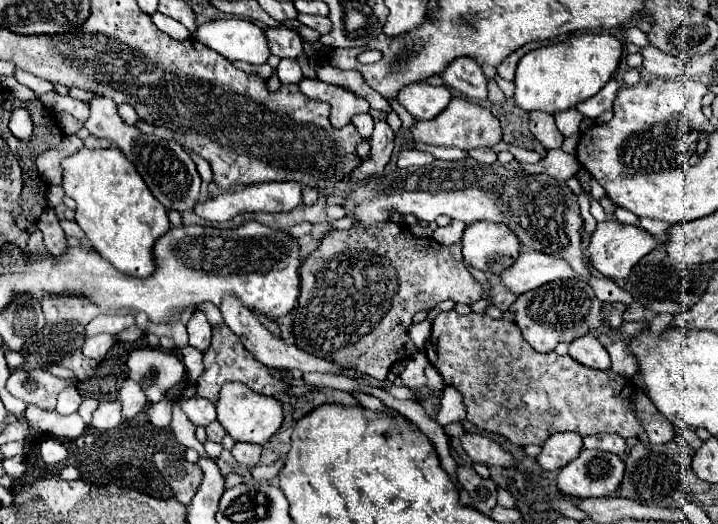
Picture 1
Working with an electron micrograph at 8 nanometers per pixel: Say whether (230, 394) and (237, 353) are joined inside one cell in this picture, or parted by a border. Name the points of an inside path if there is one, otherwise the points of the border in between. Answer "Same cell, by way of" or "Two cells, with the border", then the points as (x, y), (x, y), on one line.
Two cells, with the border (216, 404), (219, 401), (221, 388), (226, 383), (234, 381), (246, 384), (255, 392), (259, 392), (259, 394), (280, 399)

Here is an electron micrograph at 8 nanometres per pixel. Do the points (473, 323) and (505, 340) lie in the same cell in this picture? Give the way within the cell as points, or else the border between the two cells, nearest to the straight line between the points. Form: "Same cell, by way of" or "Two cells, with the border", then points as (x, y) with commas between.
Same cell, by way of (487, 334)

